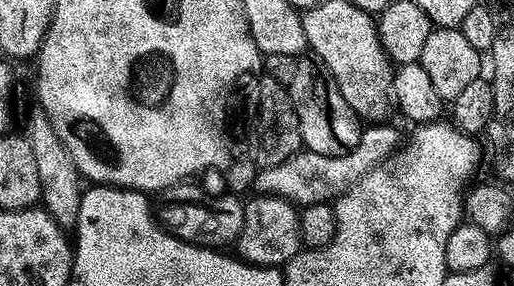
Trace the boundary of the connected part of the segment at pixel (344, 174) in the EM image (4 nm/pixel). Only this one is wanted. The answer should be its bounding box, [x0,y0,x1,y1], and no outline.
[253,122,398,206]

